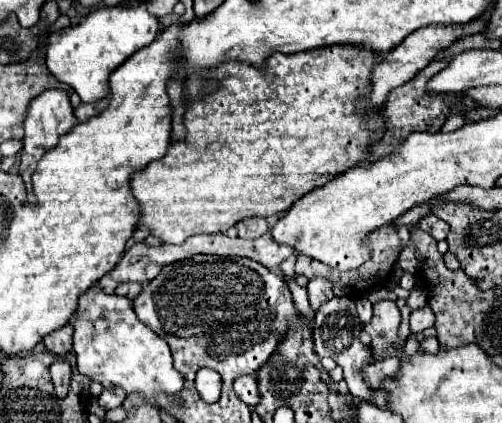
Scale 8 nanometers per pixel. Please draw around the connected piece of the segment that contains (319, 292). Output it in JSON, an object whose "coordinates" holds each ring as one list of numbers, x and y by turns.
{"coordinates":[[313,277,307,285,307,291,309,291,309,303,311,303,313,311,317,311,325,301,329,301,333,297,331,281,327,281,325,277]]}

